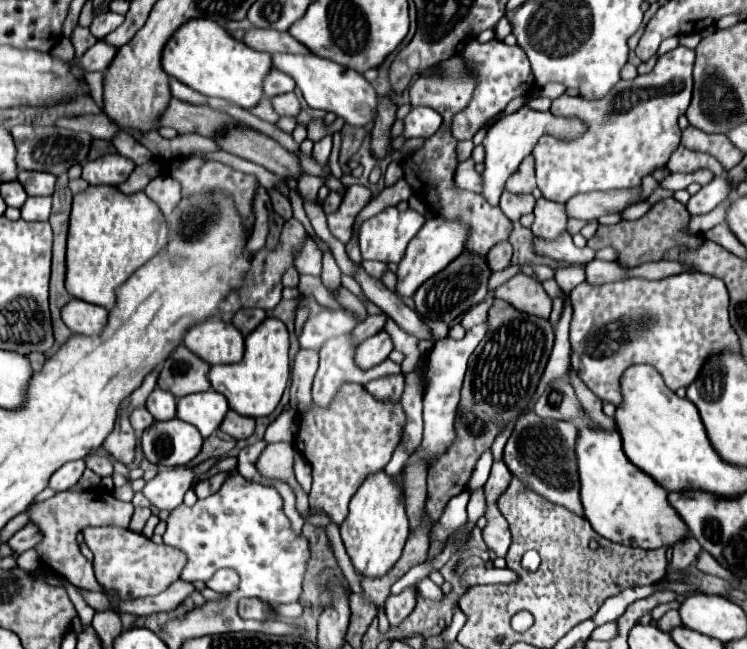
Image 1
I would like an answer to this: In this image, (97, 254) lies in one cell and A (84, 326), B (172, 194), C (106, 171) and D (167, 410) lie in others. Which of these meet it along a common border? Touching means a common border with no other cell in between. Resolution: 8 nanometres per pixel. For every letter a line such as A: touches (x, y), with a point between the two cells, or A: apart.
A: touches (91, 303)
B: touches (155, 203)
C: touches (104, 184)
D: apart

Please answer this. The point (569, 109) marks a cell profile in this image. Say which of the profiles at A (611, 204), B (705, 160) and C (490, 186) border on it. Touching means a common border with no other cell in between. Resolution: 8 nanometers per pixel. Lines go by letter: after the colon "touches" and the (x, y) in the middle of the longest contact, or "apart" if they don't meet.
A: touches (610, 189)
B: touches (671, 153)
C: touches (560, 138)

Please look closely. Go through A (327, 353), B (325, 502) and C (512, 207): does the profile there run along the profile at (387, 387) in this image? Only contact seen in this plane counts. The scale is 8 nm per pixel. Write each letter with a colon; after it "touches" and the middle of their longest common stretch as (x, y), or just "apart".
A: touches (381, 377)
B: touches (377, 397)
C: apart

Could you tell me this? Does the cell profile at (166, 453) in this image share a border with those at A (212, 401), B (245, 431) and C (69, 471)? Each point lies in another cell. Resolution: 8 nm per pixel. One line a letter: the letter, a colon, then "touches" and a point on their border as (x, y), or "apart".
A: touches (192, 425)
B: apart
C: apart

